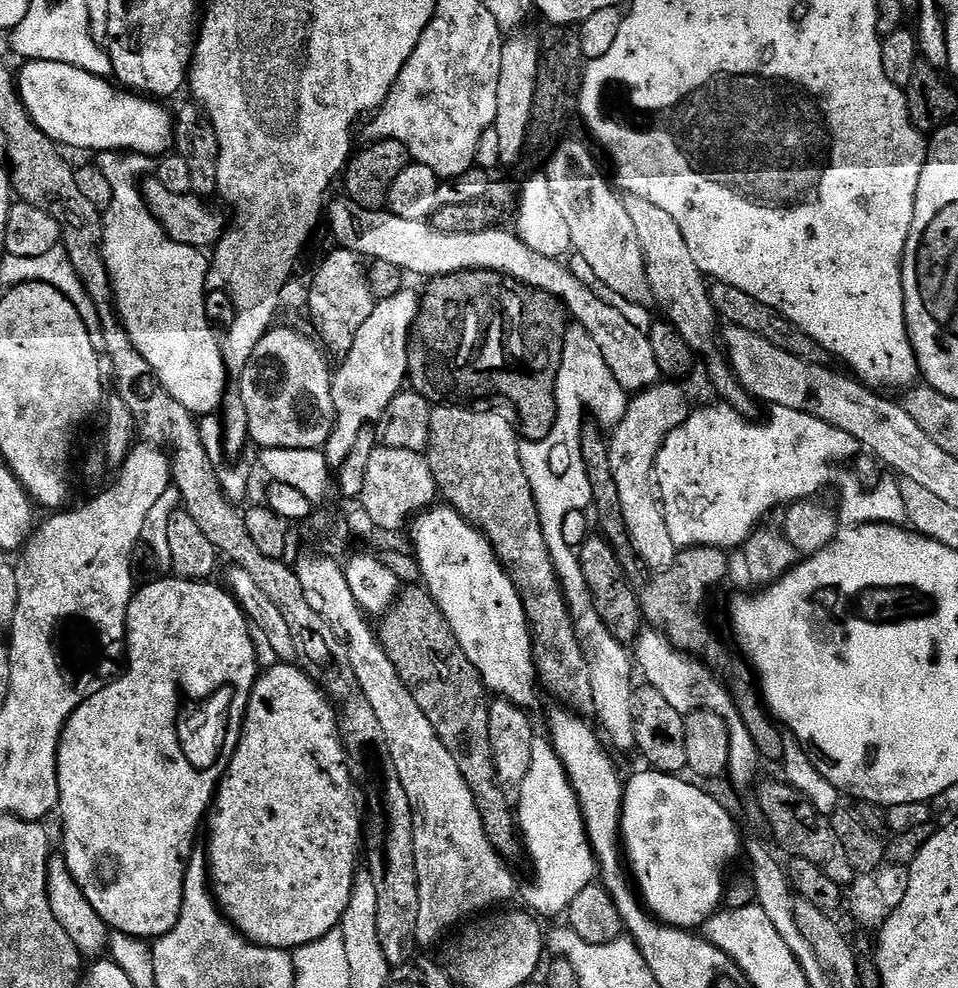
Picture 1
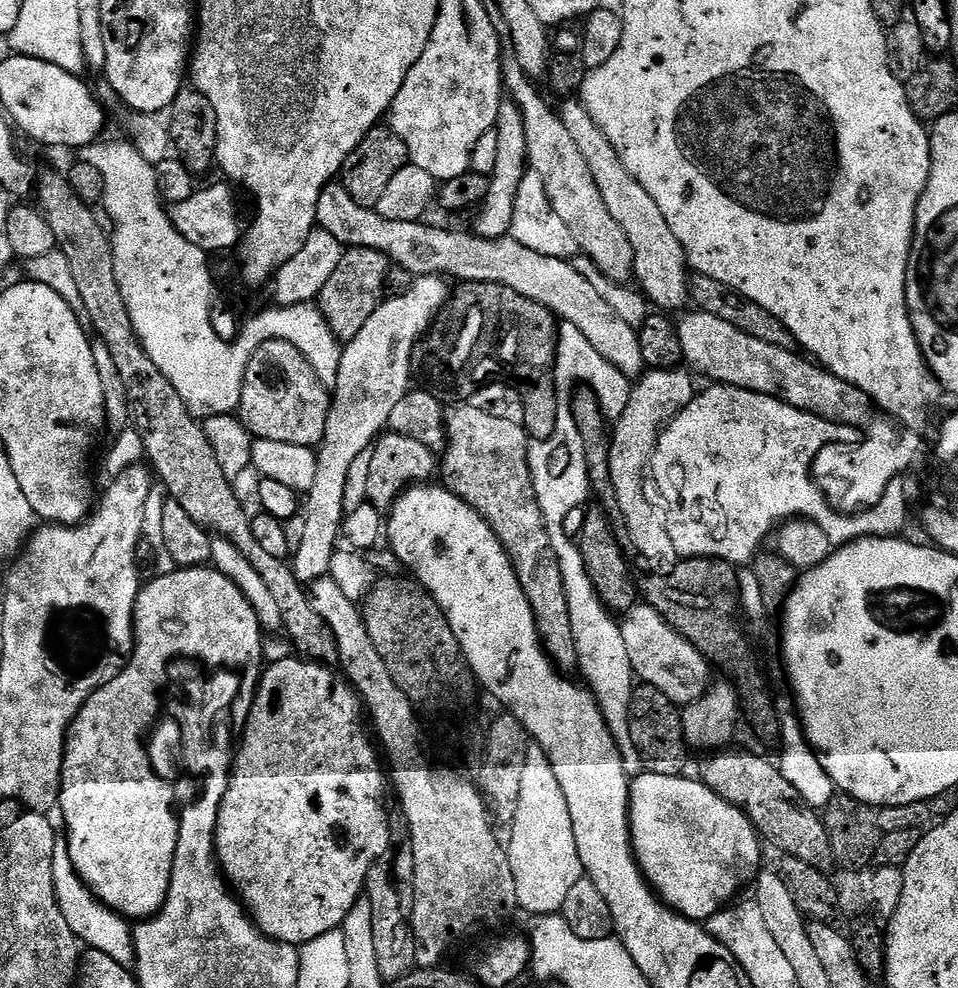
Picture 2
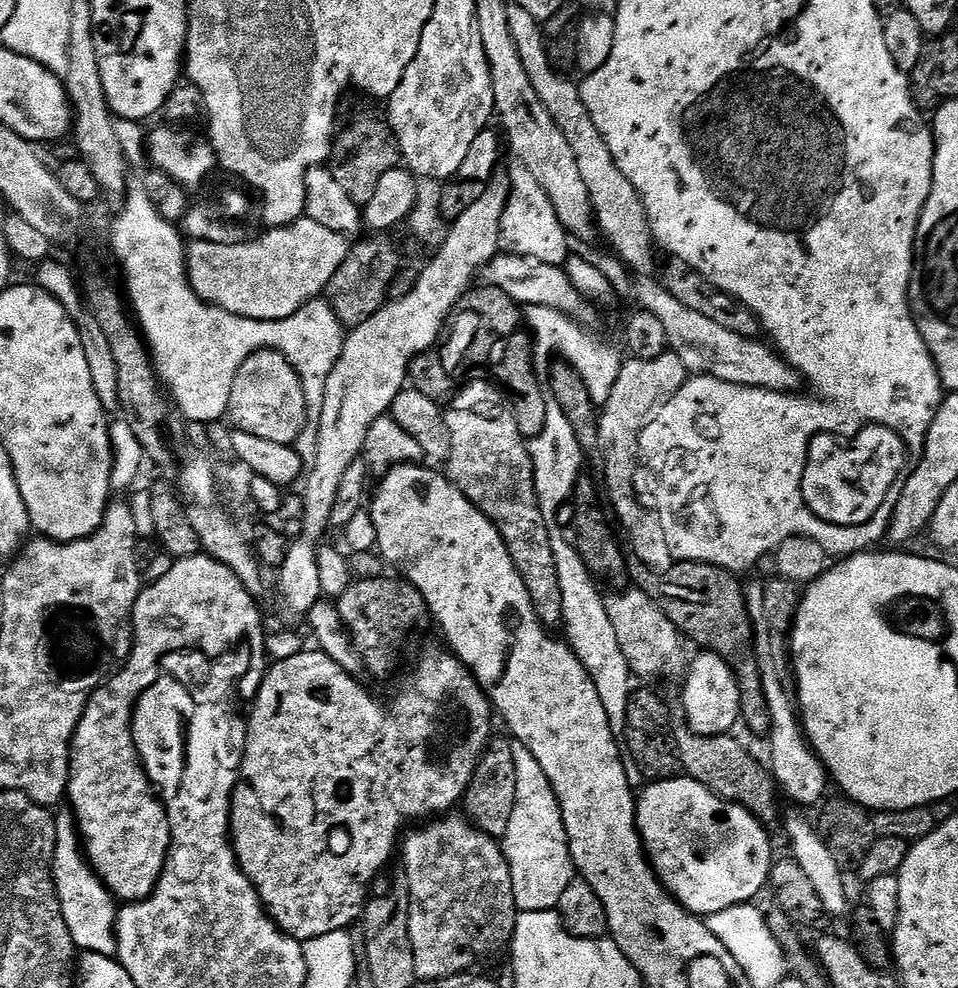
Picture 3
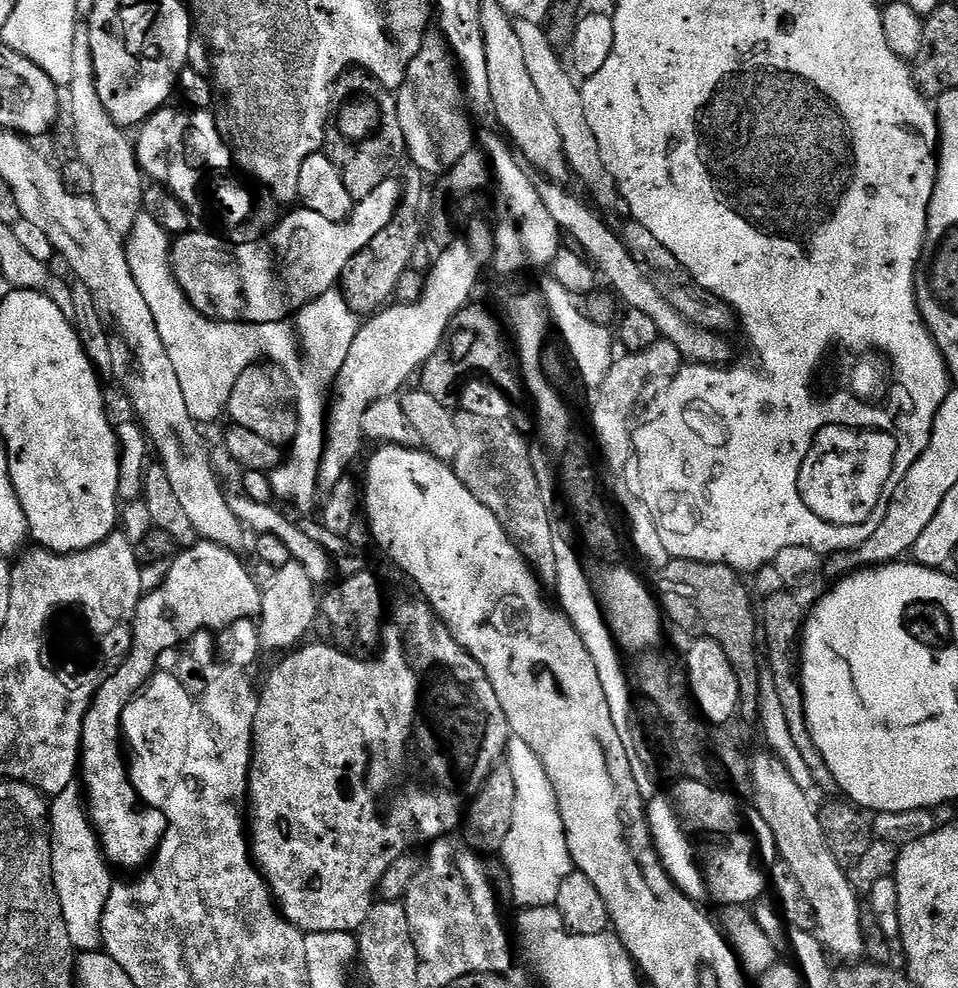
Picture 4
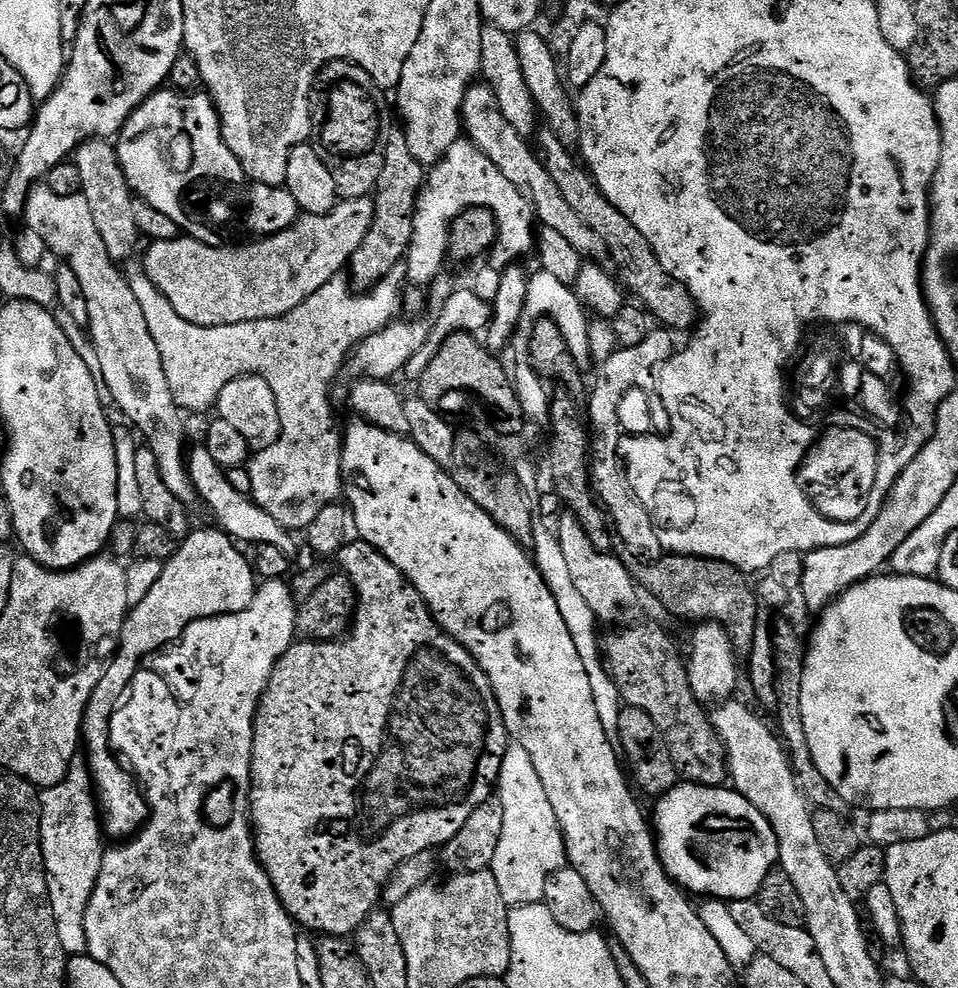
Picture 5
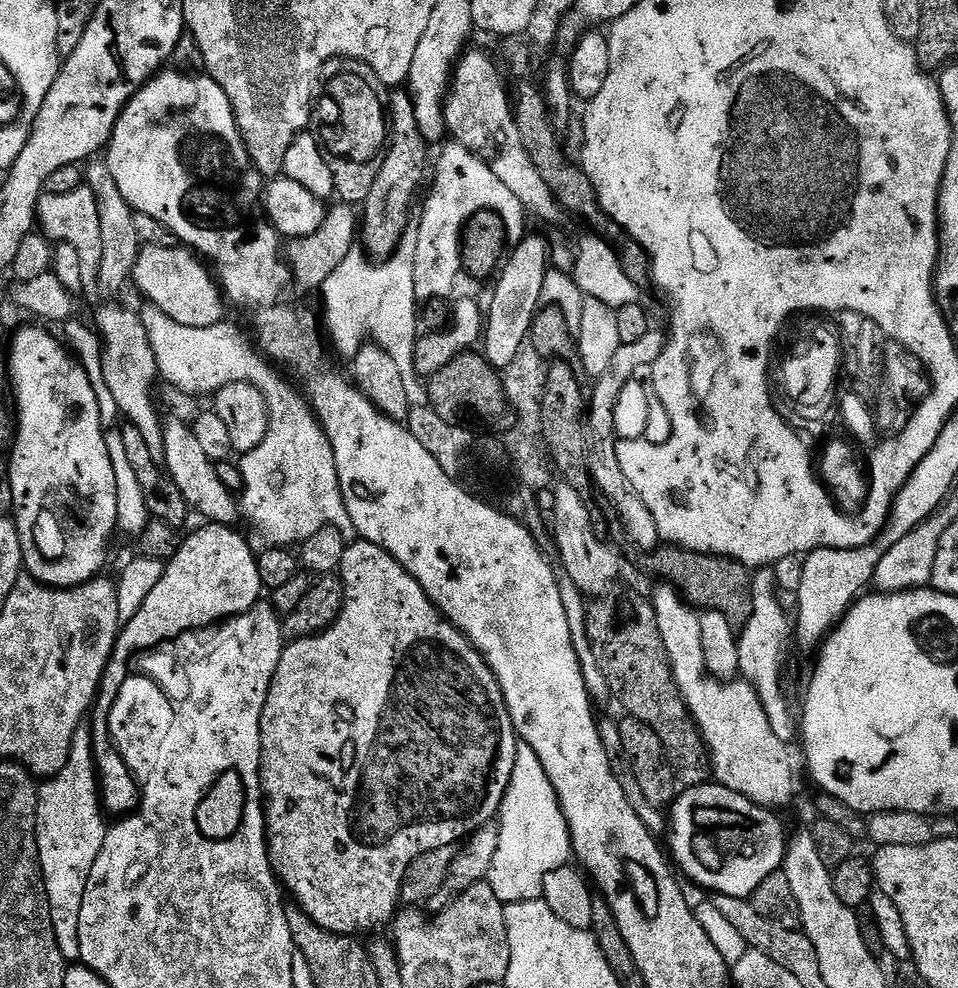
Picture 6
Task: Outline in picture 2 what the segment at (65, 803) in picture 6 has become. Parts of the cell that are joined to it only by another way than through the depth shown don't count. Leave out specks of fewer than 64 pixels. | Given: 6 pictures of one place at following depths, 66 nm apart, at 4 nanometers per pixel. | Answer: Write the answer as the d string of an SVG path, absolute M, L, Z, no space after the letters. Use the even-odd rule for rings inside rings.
M57 846L54 850L54 890L56 901L62 910L62 918L70 922L70 930L74 930L76 939L83 942L91 951L110 954L114 962L128 966L133 963L132 934L125 917L113 912L100 901L84 884L83 878L77 874L67 847Z

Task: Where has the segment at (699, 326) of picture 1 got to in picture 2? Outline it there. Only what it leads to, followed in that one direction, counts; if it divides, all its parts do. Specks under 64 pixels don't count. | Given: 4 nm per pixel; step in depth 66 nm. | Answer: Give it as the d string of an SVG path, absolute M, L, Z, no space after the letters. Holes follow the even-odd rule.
M568 98L561 103L564 105L558 108L560 121L566 126L570 138L574 138L579 153L586 160L586 166L590 168L590 174L594 178L594 186L598 188L602 202L606 202L606 210L610 214L610 218L618 225L624 239L628 241L628 248L632 251L634 280L635 283L640 283L640 286L638 285L639 291L653 305L656 303L660 307L657 309L668 310L664 308L680 307L683 309L685 307L683 304L687 305L690 300L690 265L684 256L684 247L680 245L680 240L670 230L662 210L658 210L658 202L654 202L654 198L650 198L650 194L646 194L642 185L624 168L622 158L618 158L614 146L606 138L606 134L602 134L602 130L594 122L594 118L590 118L590 114L585 110L583 103L576 101L575 104L574 101L575 99Z

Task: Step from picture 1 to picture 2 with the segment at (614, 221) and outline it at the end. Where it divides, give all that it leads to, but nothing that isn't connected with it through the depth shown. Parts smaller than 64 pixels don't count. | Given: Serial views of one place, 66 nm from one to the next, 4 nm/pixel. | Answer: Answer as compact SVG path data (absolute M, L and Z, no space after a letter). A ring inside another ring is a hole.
M508 54L502 60L502 83L507 95L514 101L524 126L524 149L531 171L538 174L548 195L553 212L566 224L573 236L575 247L596 264L598 270L619 285L627 285L633 279L632 251L620 228L610 218L606 202L594 186L594 178L586 160L578 151L574 138L566 130L559 115L540 97L533 81L522 70L515 55Z

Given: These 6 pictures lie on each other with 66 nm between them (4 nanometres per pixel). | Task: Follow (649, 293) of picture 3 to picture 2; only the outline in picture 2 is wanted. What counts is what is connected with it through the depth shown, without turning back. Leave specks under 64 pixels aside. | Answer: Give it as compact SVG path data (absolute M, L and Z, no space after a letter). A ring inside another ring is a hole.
M685 311L685 316L674 325L682 346L683 363L693 373L701 372L709 376L709 381L729 384L731 388L773 396L803 412L813 412L825 420L835 420L859 430L860 420L868 420L869 398L858 386L830 374L799 351L750 338L750 334L742 334L738 326L730 326L730 322L722 322L722 318L714 318L709 312L691 311Z

